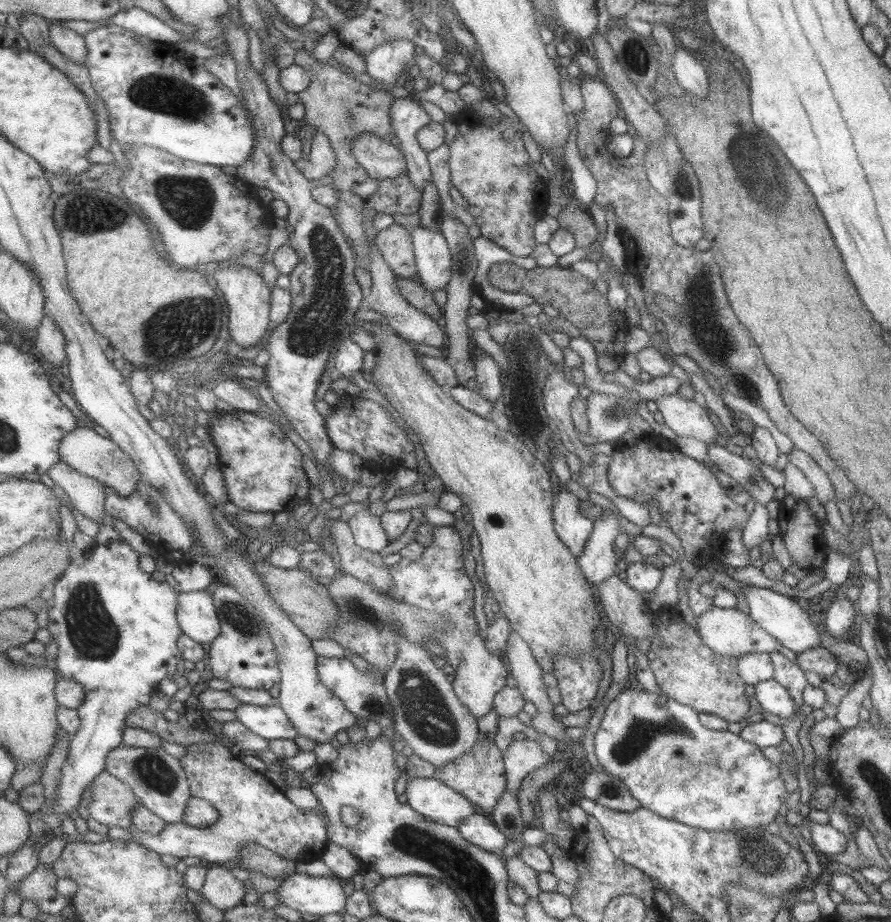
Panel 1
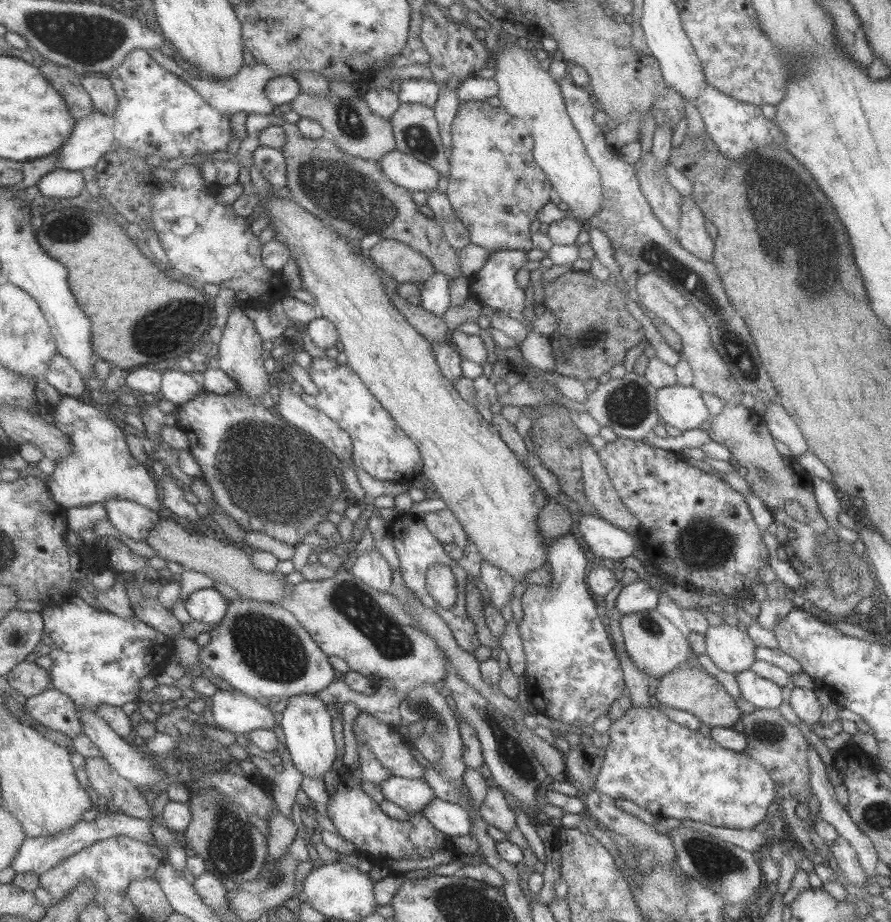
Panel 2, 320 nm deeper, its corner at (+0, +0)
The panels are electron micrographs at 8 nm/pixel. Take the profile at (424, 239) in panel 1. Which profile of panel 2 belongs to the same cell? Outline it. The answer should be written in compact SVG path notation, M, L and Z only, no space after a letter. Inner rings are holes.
M434 271L434 275L430 276L423 282L420 289L420 306L427 313L441 317L447 309L450 308L449 281L444 274Z

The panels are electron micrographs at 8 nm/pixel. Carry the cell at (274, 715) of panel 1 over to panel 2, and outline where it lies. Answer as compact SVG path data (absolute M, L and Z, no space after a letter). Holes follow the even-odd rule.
M217 689L211 699L214 720L223 730L246 736L257 728L272 729L277 725L274 712L245 693Z

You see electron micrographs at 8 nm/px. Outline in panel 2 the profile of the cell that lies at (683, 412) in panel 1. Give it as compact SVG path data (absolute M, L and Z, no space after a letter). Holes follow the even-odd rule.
M692 384L656 389L656 411L660 420L680 431L699 428L704 420L710 418L702 392Z

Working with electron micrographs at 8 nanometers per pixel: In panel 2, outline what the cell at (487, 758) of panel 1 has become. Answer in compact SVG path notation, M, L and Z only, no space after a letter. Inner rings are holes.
M490 782L485 798L480 804L479 815L488 825L498 828L507 836L516 827L515 814L511 808L510 799Z

